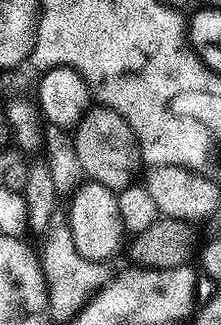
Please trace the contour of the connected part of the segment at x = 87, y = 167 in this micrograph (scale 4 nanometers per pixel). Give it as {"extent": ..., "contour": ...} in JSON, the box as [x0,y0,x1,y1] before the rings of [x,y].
{"extent":[72,105,136,192],"contour":[[[91,105],[76,123],[72,135],[79,166],[89,181],[117,192],[131,185],[136,161],[135,138],[120,113],[114,112],[109,106]]]}

